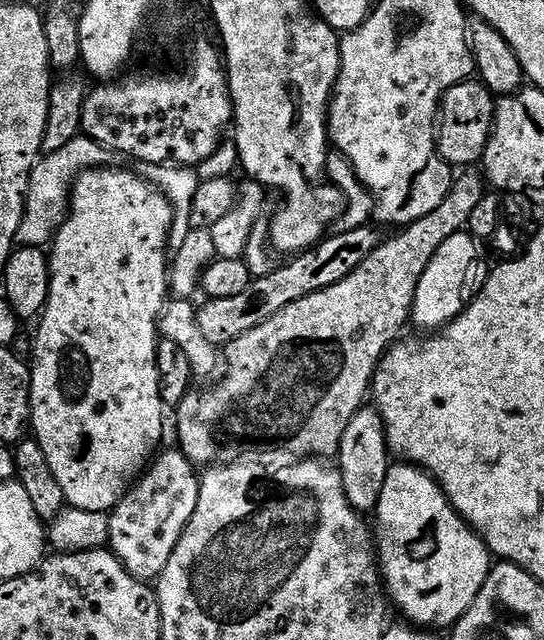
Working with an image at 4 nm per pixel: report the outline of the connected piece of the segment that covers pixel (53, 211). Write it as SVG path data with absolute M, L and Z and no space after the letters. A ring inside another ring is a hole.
M79 134L70 139L61 149L48 153L34 165L29 176L28 192L25 195L23 222L16 232L16 245L41 248L52 241L60 222L68 212L70 192L75 179L81 172L94 165L91 163L94 162L95 155L98 160L95 163L98 165L103 166L108 163L106 152L99 151L97 143Z

